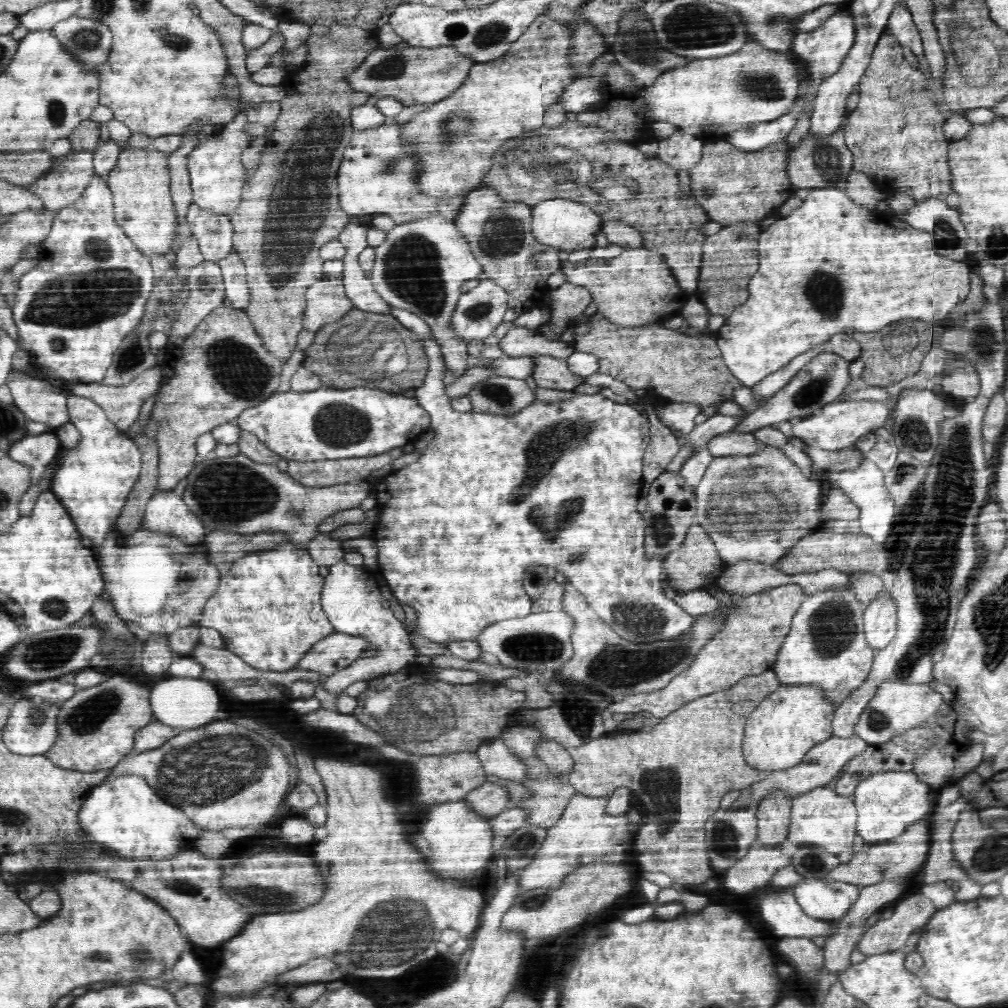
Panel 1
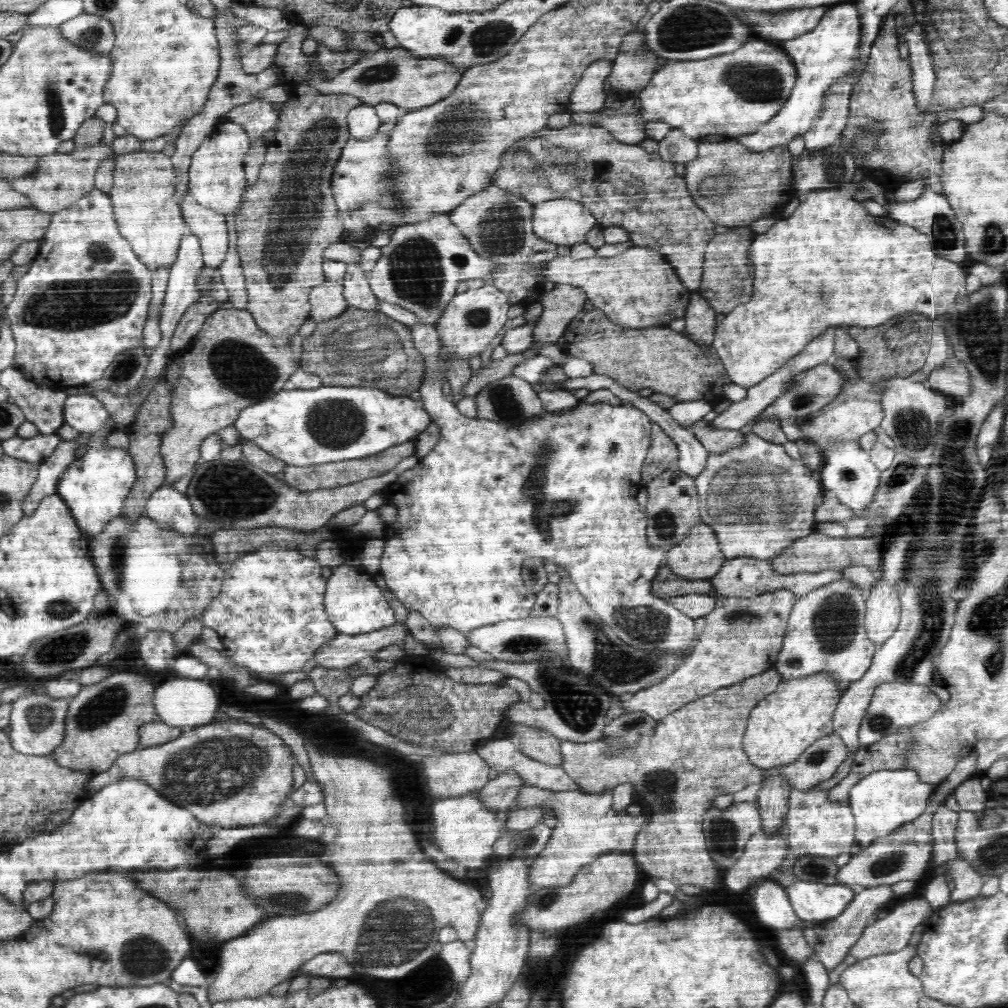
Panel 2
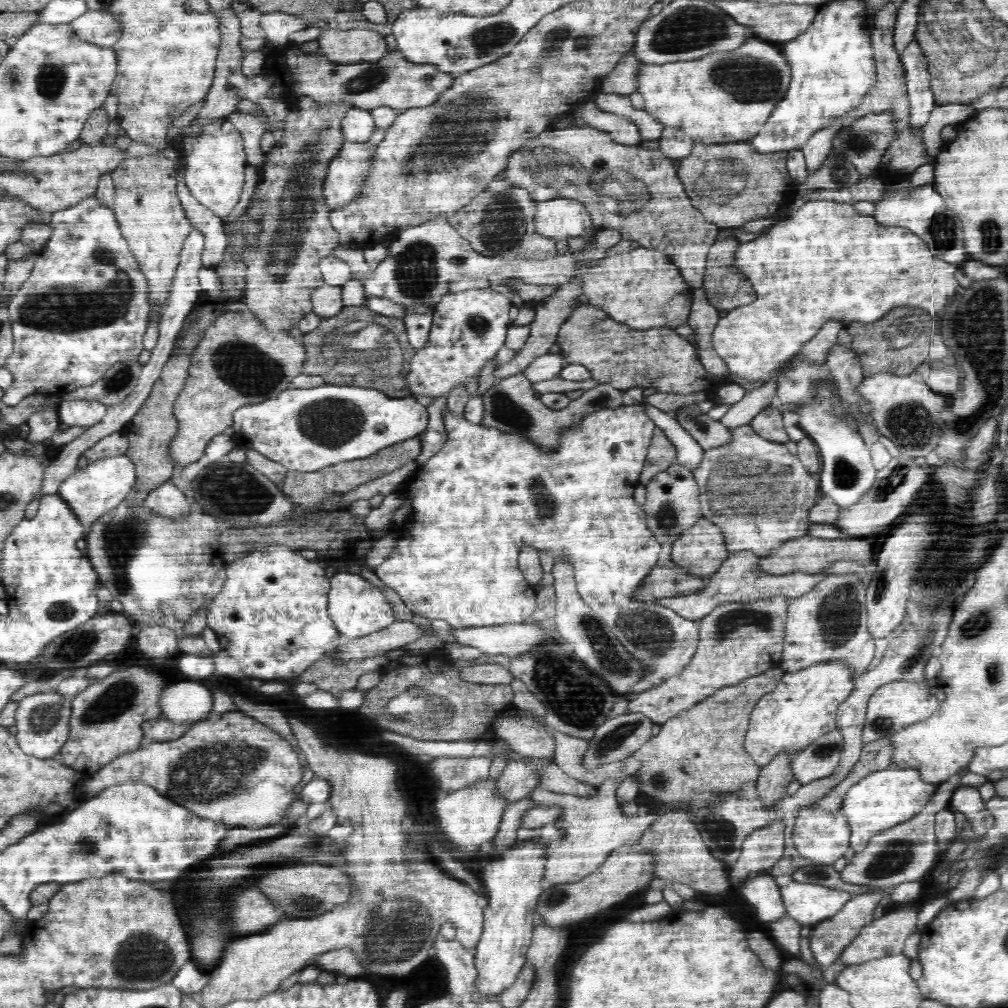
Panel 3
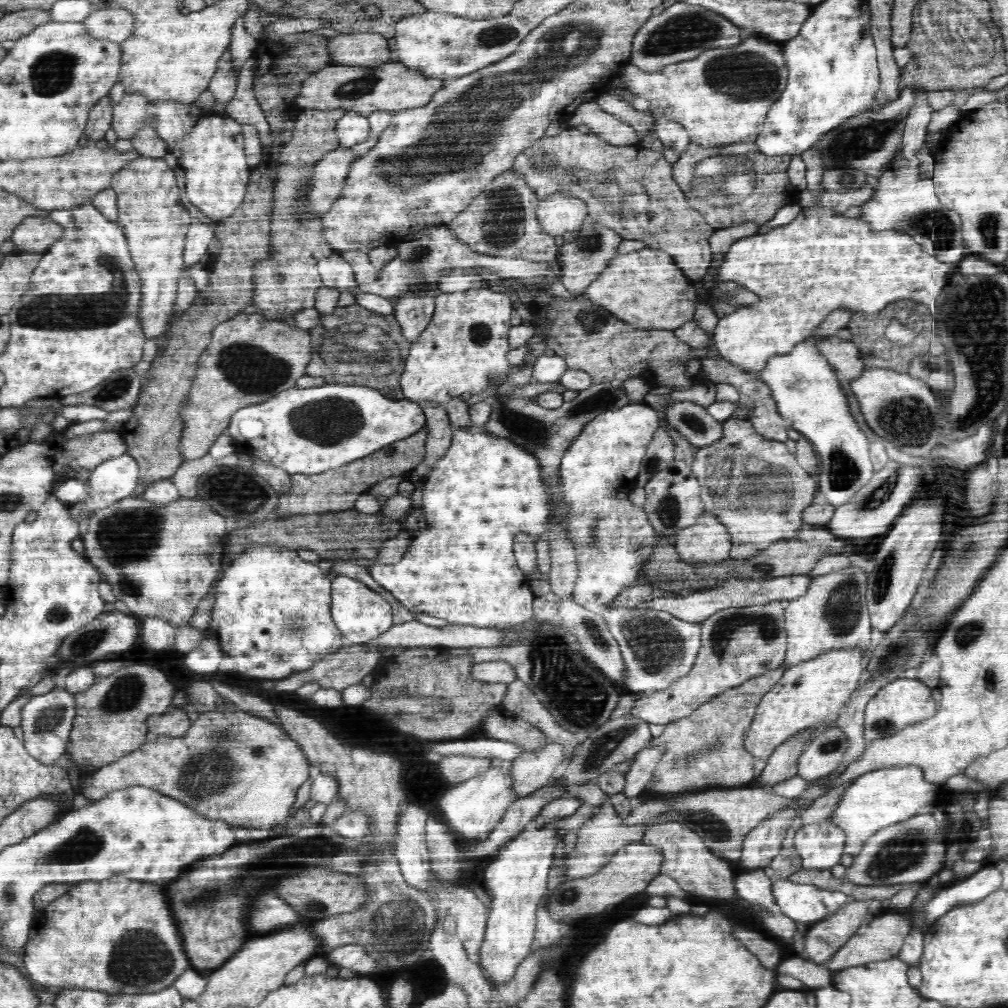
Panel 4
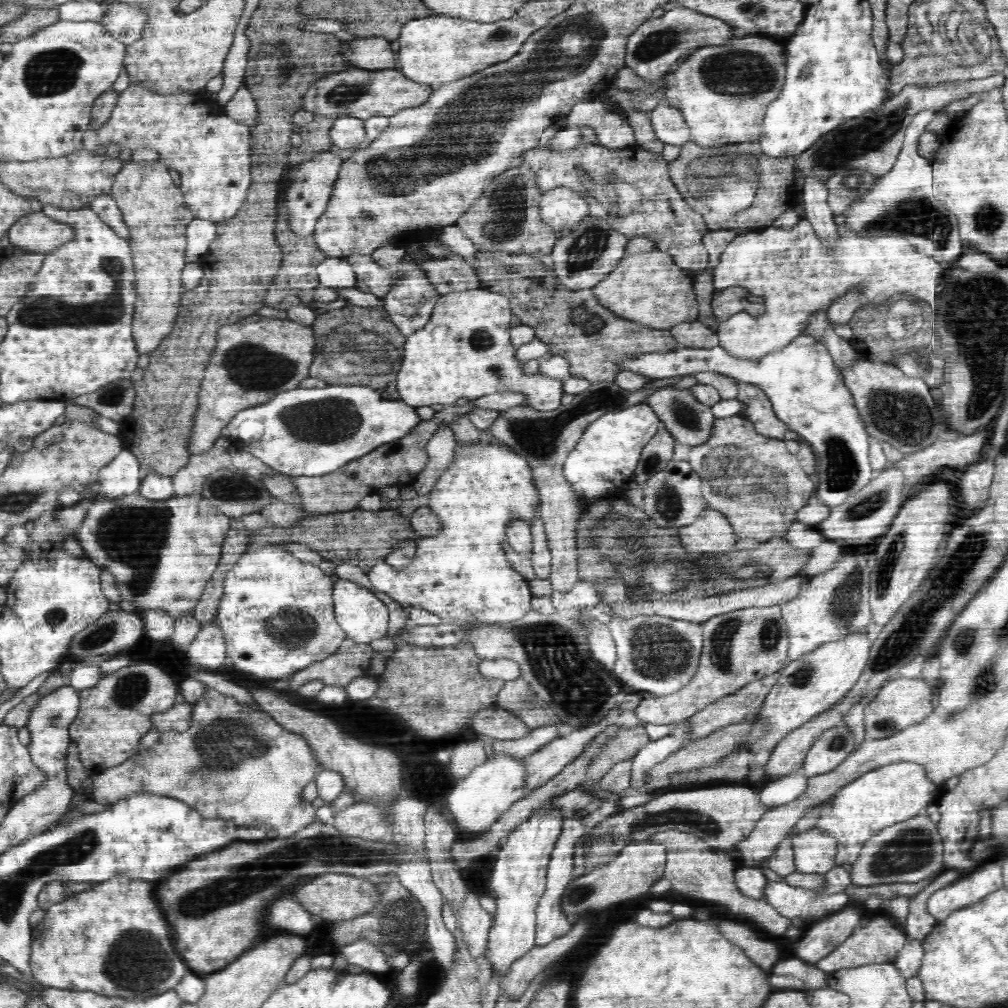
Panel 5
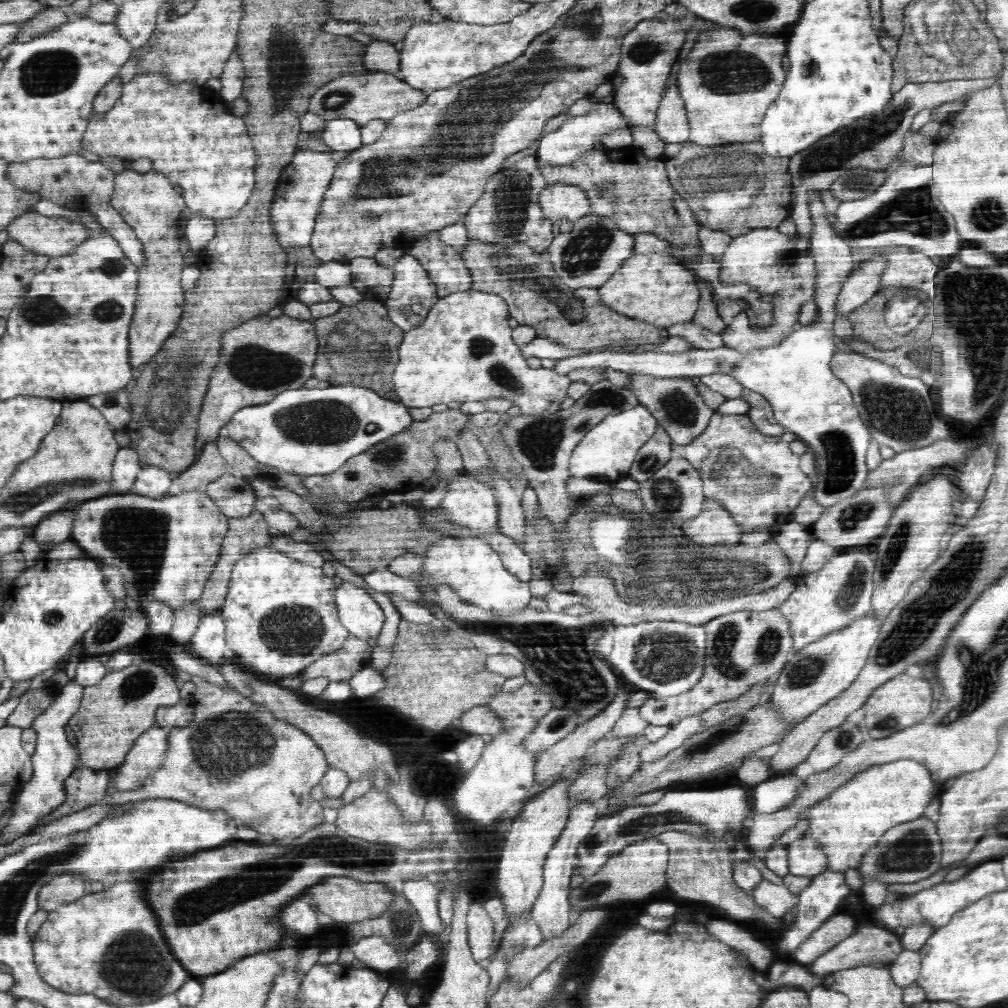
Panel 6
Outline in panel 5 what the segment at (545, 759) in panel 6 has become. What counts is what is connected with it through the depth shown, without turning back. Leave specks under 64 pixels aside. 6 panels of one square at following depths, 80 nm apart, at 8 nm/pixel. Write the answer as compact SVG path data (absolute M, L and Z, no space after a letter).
M614 707L601 722L585 726L582 729L572 729L567 735L554 739L534 752L522 758L523 788L530 791L545 785L551 778L564 770L564 767L584 752L586 744L592 742L602 730L606 730L618 715L618 707Z

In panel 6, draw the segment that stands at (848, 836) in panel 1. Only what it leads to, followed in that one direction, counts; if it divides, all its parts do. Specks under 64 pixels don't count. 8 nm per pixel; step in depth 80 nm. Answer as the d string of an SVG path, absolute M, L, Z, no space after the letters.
M802 838L787 845L787 850L790 874L815 877L826 871L828 859L816 841Z

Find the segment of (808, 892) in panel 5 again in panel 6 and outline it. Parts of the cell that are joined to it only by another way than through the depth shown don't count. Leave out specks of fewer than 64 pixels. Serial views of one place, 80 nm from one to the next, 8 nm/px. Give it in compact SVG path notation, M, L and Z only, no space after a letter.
M762 879L750 894L757 906L776 918L783 918L786 913L794 912L798 901L801 901L801 896L794 895L786 886L776 886L766 879Z

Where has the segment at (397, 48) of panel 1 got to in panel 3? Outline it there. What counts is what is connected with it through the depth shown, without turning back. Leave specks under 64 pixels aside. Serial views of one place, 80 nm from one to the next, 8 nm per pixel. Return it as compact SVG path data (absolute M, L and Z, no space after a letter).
M296 43L284 46L286 66L294 77L291 93L301 97L310 95L318 103L353 103L354 108L372 110L378 106L388 106L398 111L430 106L438 96L450 89L456 76L449 71L438 69L436 63L410 62L400 50L388 51L378 62L358 62L334 65L323 54L306 54Z

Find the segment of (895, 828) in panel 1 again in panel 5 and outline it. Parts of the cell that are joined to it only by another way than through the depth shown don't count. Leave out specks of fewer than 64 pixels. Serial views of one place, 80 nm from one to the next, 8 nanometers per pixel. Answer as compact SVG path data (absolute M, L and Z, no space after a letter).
M910 761L895 762L861 774L819 806L820 818L814 828L836 838L838 854L835 866L852 866L864 844L888 826L916 819L930 803L937 801L938 785L926 776L926 769Z

